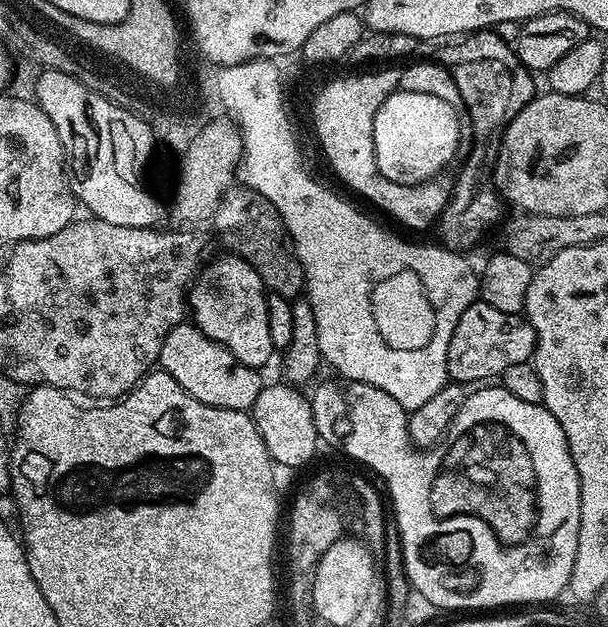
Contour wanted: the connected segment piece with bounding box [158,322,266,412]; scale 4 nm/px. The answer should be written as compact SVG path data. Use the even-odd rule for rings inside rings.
M182 322L166 334L158 364L162 371L174 378L174 382L178 382L178 386L182 386L182 390L186 390L186 394L190 394L190 398L198 398L198 402L222 410L248 412L266 383L257 369L238 362L226 346L206 338L206 334L192 322Z

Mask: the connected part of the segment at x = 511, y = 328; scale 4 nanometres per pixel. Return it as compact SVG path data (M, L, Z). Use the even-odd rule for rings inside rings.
M482 298L477 299L466 310L466 314L458 318L458 326L454 326L448 347L449 381L465 386L491 381L488 380L491 376L492 379L498 378L510 370L510 366L529 363L535 348L536 335L527 318L514 312L494 310L494 306Z

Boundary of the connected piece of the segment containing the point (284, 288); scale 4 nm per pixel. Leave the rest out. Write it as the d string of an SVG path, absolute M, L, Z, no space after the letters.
M233 186L225 192L223 198L218 202L215 212L210 221L211 227L216 227L220 240L225 244L227 251L234 256L240 256L248 265L255 270L258 278L262 278L265 289L273 296L287 296L296 298L305 291L306 281L304 278L304 267L298 258L296 248L288 231L284 229L284 223L280 221L278 210L266 198L262 198L257 192L251 192L243 186Z

